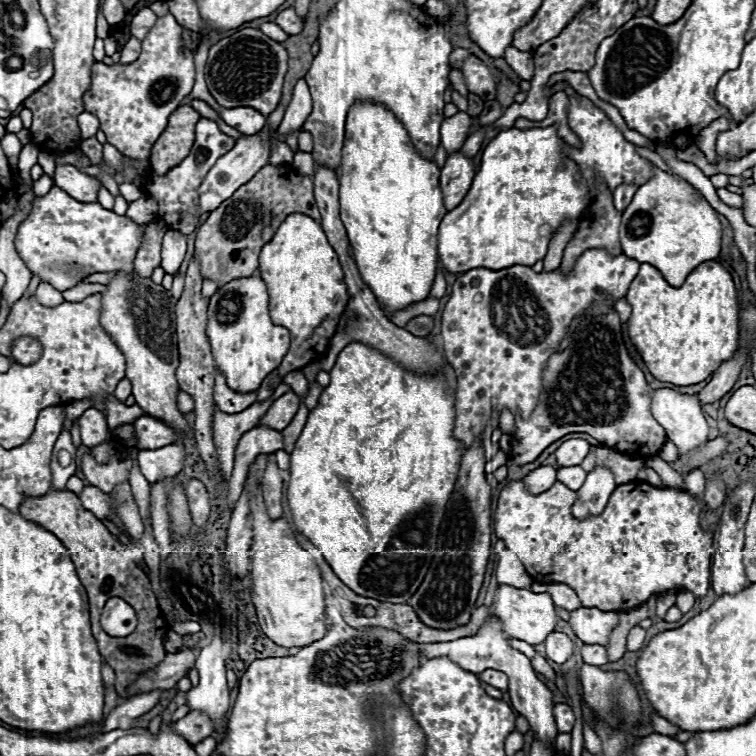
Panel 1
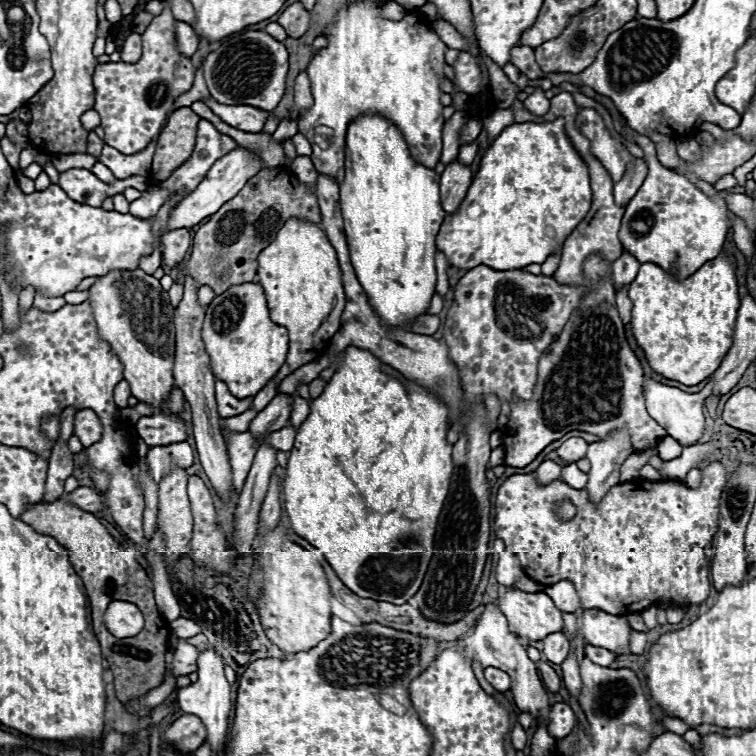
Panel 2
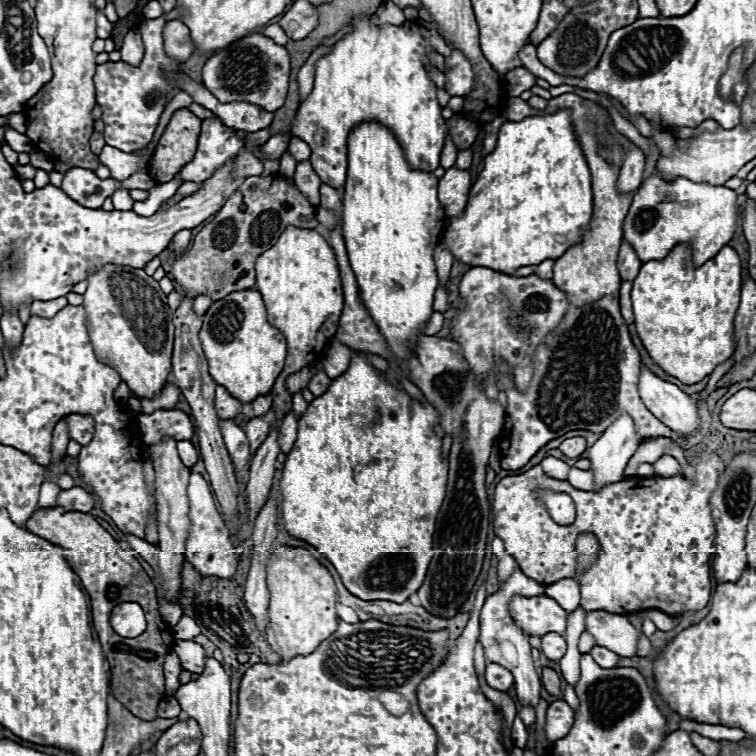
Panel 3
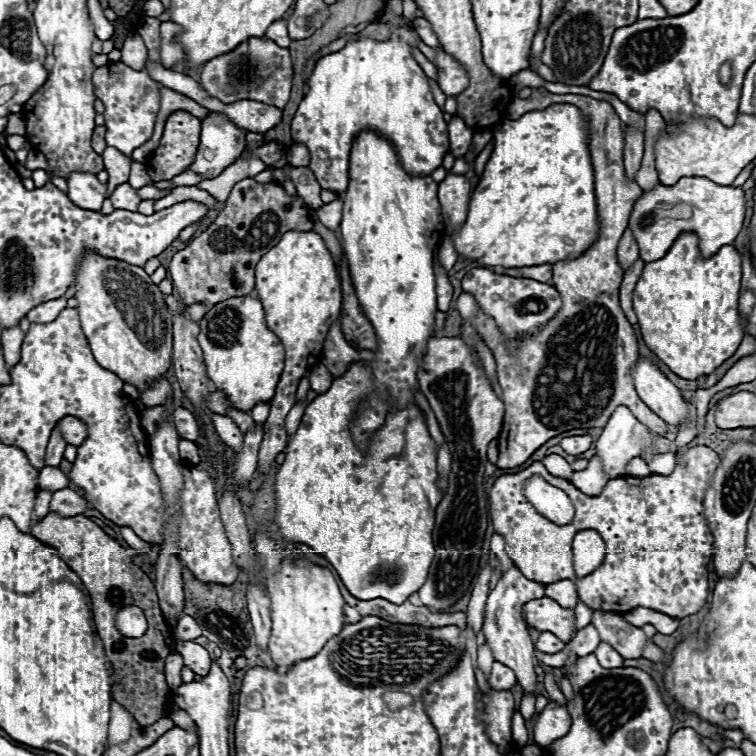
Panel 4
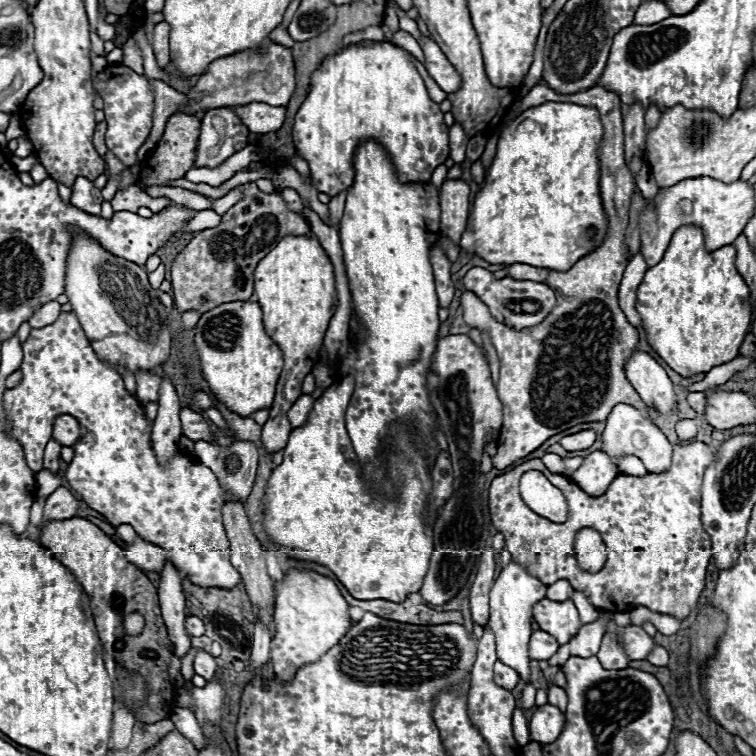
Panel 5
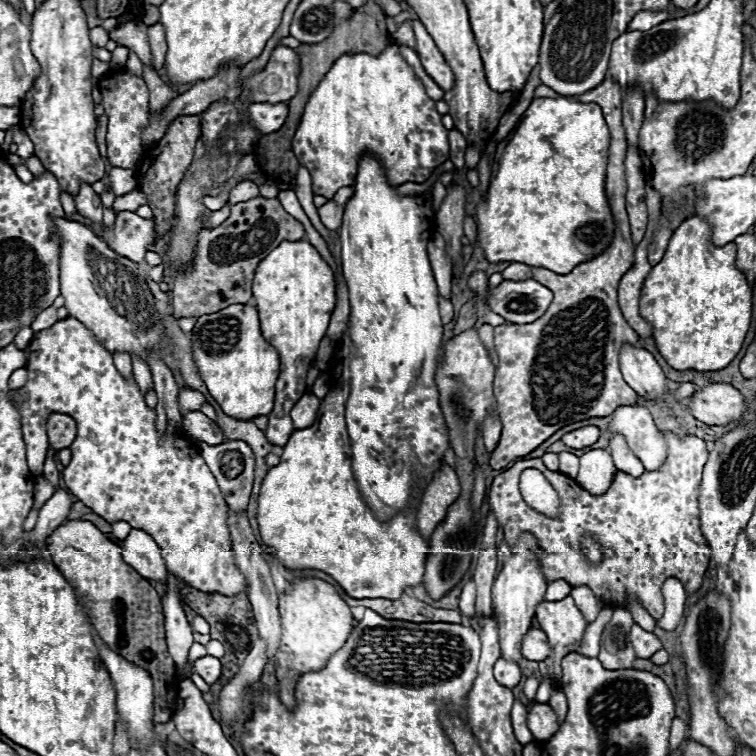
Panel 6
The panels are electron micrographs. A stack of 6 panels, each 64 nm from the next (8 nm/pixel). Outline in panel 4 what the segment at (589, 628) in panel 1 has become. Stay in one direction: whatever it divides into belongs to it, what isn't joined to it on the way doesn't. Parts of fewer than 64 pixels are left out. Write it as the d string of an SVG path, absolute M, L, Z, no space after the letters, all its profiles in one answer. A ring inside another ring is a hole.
M596 610L592 614L592 624L600 632L602 642L612 644L624 658L628 660L642 658L644 646L648 642L648 636L642 632L642 628L628 624L620 614L602 610Z

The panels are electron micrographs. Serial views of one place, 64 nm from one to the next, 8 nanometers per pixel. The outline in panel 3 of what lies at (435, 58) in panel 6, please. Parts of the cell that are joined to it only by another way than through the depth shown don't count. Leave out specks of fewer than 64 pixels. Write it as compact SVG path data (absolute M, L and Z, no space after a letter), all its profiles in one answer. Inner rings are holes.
M454 50L452 56L444 60L444 64L446 64L446 92L450 96L464 96L466 92L470 92L474 84L474 72L464 54Z

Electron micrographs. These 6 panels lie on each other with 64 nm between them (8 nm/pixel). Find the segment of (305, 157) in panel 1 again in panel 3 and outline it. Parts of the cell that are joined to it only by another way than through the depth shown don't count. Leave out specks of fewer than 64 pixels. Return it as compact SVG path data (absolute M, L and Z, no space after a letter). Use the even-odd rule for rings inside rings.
M298 162L296 164L296 172L294 172L294 184L298 186L298 190L310 200L310 204L318 206L320 204L320 178L316 176L316 172L312 172L310 162Z

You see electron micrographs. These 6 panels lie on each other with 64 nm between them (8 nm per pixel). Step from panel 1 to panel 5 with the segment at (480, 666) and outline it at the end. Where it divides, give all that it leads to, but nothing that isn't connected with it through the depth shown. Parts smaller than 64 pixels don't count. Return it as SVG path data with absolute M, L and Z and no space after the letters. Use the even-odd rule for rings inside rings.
M512 560L496 578L492 590L490 590L490 620L488 626L492 628L496 636L496 654L498 658L516 668L520 678L524 682L530 682L530 656L528 656L528 640L532 634L530 622L532 622L532 606L544 598L546 584L542 584L536 576L528 574L528 570Z

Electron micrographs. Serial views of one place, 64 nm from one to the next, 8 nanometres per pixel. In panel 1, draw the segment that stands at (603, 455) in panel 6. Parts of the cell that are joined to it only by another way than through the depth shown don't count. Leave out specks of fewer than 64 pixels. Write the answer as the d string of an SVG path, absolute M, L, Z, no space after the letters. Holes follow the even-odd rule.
M566 466L566 468L558 468L558 480L568 484L568 488L578 490L584 480L586 480L586 472L580 466Z

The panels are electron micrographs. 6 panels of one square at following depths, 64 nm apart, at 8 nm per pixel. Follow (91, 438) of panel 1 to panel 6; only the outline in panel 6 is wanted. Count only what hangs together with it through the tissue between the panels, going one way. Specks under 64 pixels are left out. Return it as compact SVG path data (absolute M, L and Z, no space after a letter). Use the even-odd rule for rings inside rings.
M52 412L46 420L46 432L48 432L48 444L54 450L70 448L70 444L76 438L76 422L68 414Z

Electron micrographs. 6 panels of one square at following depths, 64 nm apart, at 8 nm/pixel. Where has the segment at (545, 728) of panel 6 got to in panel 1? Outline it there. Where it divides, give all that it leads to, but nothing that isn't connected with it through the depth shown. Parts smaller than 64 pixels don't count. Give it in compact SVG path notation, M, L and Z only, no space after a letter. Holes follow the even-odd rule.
M556 704L554 706L554 718L556 718L556 728L560 734L568 734L574 726L574 712L566 704Z

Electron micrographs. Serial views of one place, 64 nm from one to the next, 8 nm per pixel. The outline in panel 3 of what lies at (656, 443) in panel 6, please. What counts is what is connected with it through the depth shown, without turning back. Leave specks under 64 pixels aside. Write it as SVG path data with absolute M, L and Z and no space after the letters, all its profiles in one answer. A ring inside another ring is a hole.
M620 414L588 448L596 490L624 478L624 468L640 444L642 438L636 432L634 420L628 414ZM660 456L658 462L654 462L652 466L654 466L654 472L658 476L674 476L674 474L680 474L682 472L678 460L674 460L672 456Z

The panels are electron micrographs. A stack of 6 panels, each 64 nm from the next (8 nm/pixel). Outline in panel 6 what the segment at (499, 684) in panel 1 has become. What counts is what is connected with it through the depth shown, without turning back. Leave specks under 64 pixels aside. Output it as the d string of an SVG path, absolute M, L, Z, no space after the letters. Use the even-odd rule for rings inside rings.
M500 658L494 664L494 676L506 688L514 688L520 682L520 678L522 678L522 670L520 670L520 666L516 662L510 662L510 660Z

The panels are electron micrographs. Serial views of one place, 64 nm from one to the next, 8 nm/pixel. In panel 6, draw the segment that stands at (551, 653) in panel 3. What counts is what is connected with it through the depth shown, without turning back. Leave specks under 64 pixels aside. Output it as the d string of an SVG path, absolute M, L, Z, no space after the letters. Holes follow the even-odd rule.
M538 628L528 630L528 634L520 642L520 650L522 650L522 656L526 660L534 660L534 662L542 662L542 660L546 660L550 656L548 638Z

